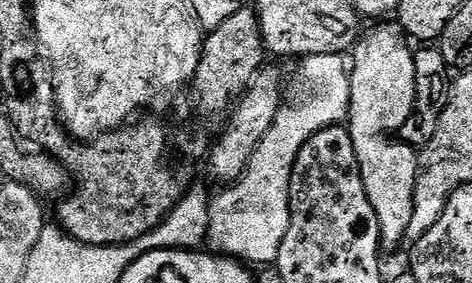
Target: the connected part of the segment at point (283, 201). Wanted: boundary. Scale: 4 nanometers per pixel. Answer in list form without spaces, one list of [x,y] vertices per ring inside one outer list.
[[[309,54],[304,62],[304,95],[296,103],[285,105],[278,112],[274,124],[258,144],[254,156],[248,162],[243,177],[236,179],[220,195],[211,199],[210,228],[208,242],[213,251],[224,256],[231,256],[245,263],[275,263],[280,254],[282,242],[286,240],[286,228],[290,228],[292,211],[292,169],[302,148],[311,143],[319,130],[347,123],[352,108],[352,75],[349,63],[339,54]]]

